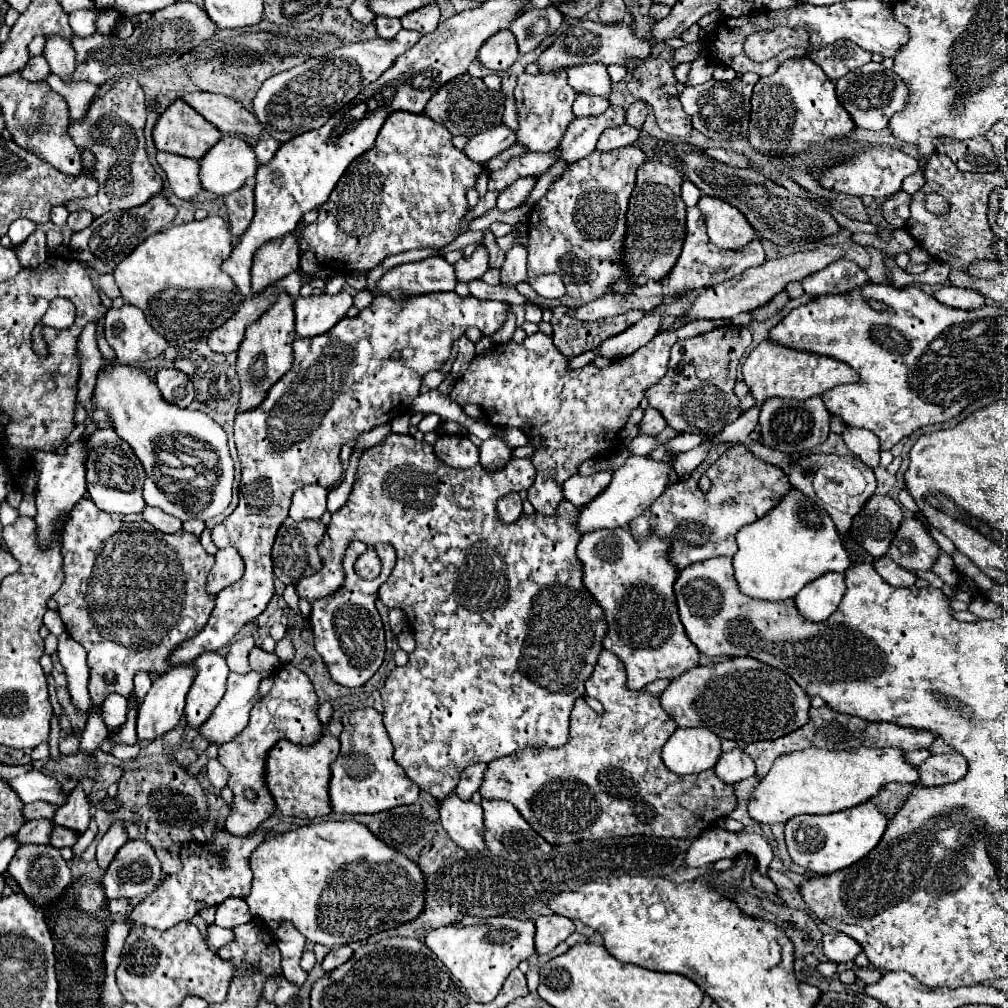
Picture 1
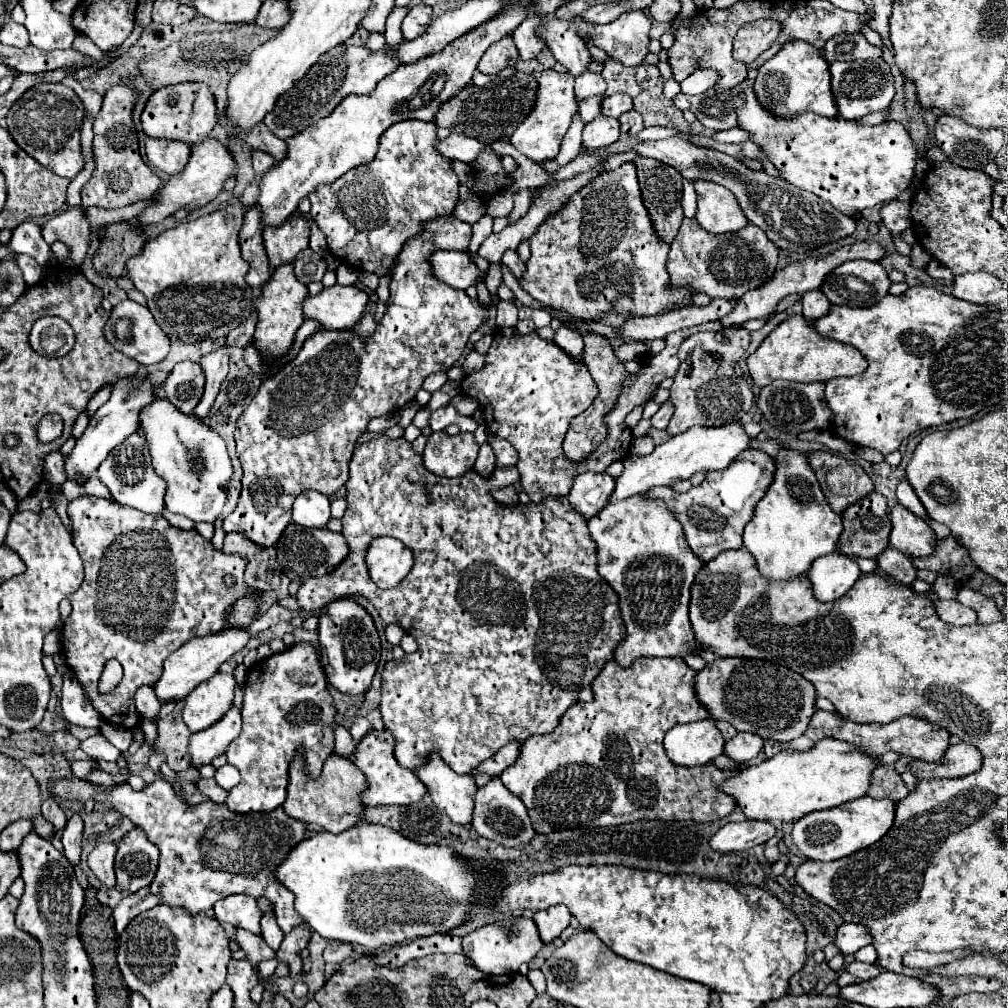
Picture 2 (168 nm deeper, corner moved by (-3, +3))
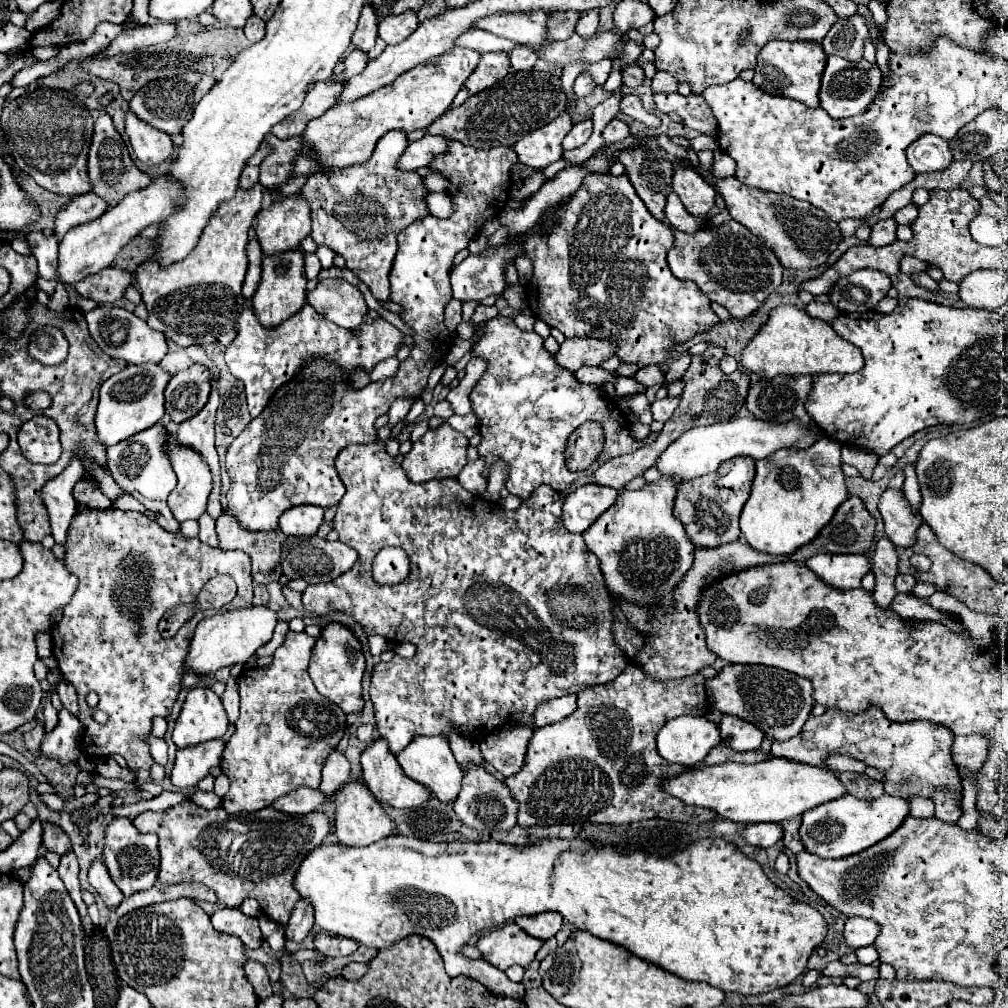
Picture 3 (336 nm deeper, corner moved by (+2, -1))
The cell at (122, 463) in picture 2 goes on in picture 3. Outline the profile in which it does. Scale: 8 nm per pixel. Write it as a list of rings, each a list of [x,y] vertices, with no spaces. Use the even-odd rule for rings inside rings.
[[[150,426],[138,434],[134,434],[130,440],[122,440],[122,444],[110,446],[106,450],[106,466],[114,482],[130,496],[134,496],[148,512],[156,516],[158,526],[162,526],[168,532],[178,530],[178,520],[172,516],[168,508],[168,496],[172,488],[176,486],[176,476],[172,470],[170,460],[166,460],[166,454],[162,452],[162,444],[166,440],[166,428],[164,426]]]

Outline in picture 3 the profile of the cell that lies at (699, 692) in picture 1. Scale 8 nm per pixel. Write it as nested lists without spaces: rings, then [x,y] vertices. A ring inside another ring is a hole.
[[[726,664],[714,678],[706,680],[706,694],[714,710],[738,716],[778,742],[798,736],[814,706],[812,684],[806,678],[770,666]]]

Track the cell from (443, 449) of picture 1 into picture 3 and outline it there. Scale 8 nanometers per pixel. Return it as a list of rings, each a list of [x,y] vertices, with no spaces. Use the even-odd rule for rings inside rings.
[[[444,422],[440,428],[428,430],[418,442],[414,442],[412,450],[404,456],[402,468],[408,476],[408,480],[412,480],[416,484],[428,482],[434,478],[456,478],[468,462],[466,450],[468,450],[468,440],[462,434],[458,434],[456,430],[452,430],[450,424]]]

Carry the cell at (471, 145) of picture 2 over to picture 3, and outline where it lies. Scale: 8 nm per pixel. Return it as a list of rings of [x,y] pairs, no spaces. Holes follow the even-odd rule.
[[[424,136],[422,140],[416,140],[406,148],[406,152],[402,154],[402,158],[398,162],[398,168],[418,170],[418,168],[430,164],[438,154],[444,154],[444,152],[448,152],[446,138],[442,138],[442,136]]]

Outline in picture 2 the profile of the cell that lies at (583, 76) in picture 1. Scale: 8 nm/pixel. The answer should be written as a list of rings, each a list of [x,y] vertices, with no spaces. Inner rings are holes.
[[[547,18],[543,28],[535,30],[535,36],[543,40],[543,44],[551,50],[557,62],[569,68],[571,76],[579,76],[587,72],[591,54],[585,48],[583,38],[575,32],[575,24],[559,18]]]

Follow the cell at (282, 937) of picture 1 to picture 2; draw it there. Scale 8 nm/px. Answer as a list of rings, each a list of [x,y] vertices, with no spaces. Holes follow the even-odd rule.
[[[157,772],[157,780],[143,790],[135,792],[129,784],[115,784],[109,790],[99,788],[87,780],[71,778],[51,782],[51,788],[57,796],[69,800],[87,802],[93,796],[97,802],[103,802],[123,816],[133,820],[135,826],[143,828],[149,840],[159,848],[159,868],[149,886],[149,892],[159,894],[163,904],[171,908],[185,908],[191,914],[201,910],[211,910],[213,904],[231,894],[245,894],[253,898],[265,896],[275,906],[275,916],[283,932],[299,926],[303,918],[295,912],[295,896],[279,884],[275,878],[275,866],[279,866],[307,836],[303,822],[287,816],[283,808],[271,812],[251,812],[237,814],[227,808],[227,804],[215,804],[211,800],[199,802],[195,806],[185,804],[175,796],[173,788]]]

